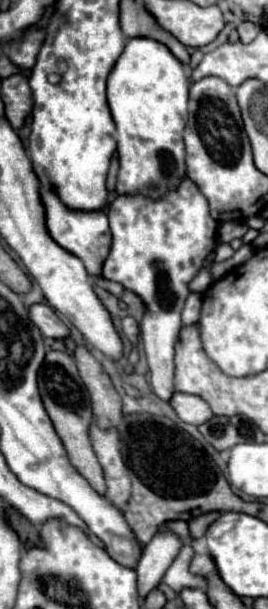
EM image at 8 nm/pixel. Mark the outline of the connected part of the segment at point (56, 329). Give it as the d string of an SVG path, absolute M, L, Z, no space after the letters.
M31 304L29 318L47 338L65 338L69 334L67 326L57 318L57 314L47 304Z

